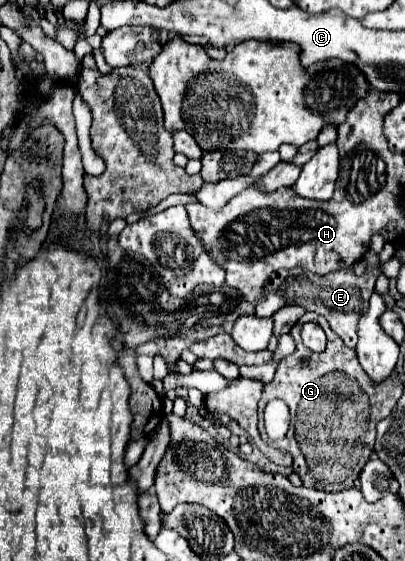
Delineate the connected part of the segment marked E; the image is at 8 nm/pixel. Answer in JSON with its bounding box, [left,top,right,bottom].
[256,251,380,347]

